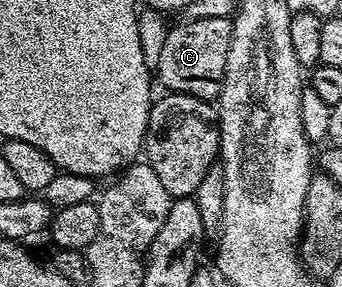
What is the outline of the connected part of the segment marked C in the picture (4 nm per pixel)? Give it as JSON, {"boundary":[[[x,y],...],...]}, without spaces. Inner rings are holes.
{"boundary":[[[187,19],[170,28],[165,37],[165,50],[161,61],[153,69],[157,83],[168,92],[176,95],[192,95],[208,101],[218,100],[225,69],[229,61],[232,20],[226,19]]]}

